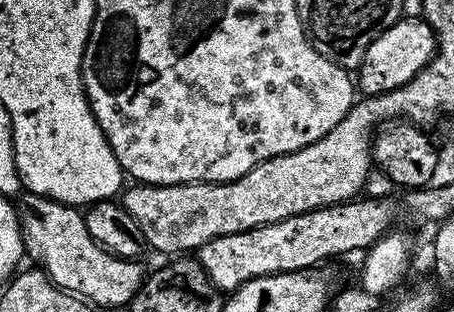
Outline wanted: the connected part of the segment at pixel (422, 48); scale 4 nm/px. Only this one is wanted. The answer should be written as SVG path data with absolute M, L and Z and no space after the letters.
M421 17L400 18L396 25L379 30L374 37L375 39L364 47L362 61L356 68L357 90L366 97L395 91L397 87L403 87L408 81L412 81L416 73L420 73L429 65L436 50L434 31Z

